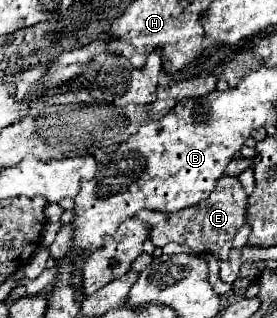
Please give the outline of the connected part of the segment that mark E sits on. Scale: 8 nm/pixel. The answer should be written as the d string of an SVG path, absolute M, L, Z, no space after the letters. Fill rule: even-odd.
M223 174L213 188L213 194L205 202L179 210L177 214L143 210L141 214L137 214L137 218L151 228L151 242L155 246L165 246L173 240L195 252L205 252L219 256L219 260L227 260L229 250L233 248L233 236L245 224L247 218L247 194L237 176Z

